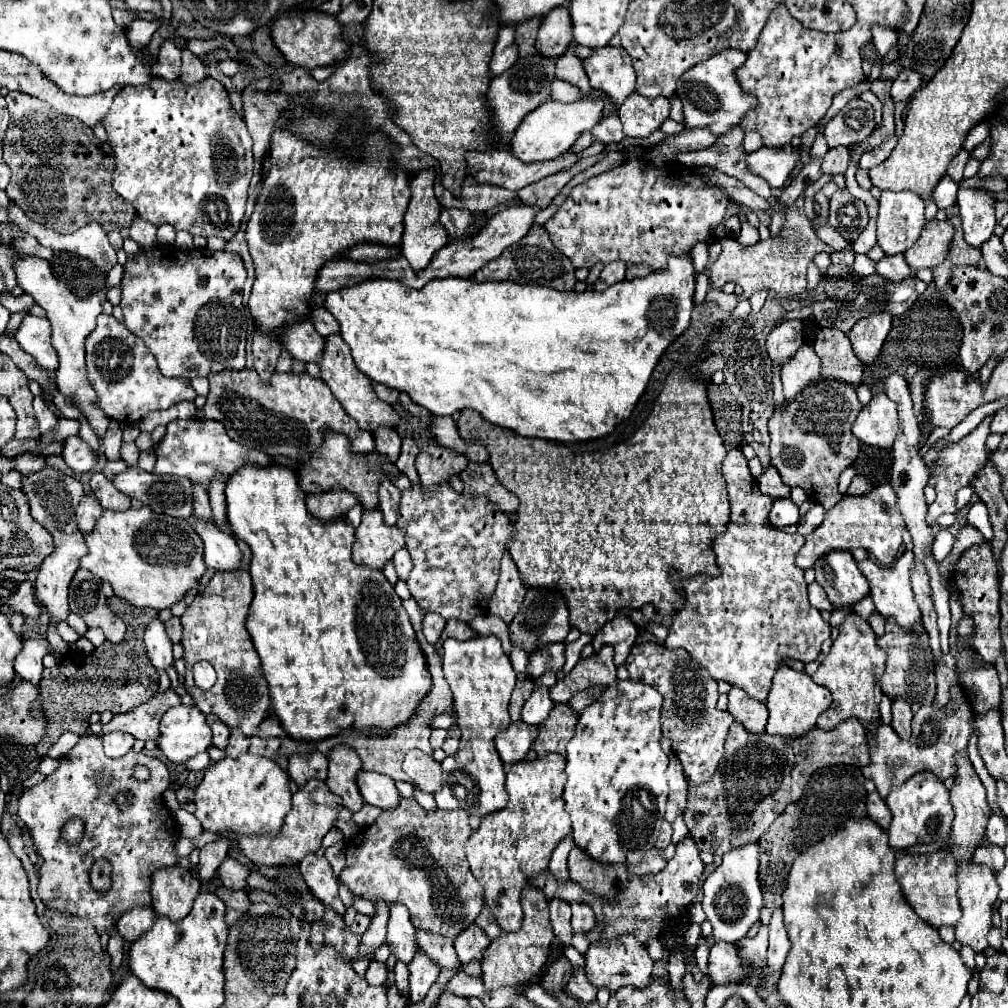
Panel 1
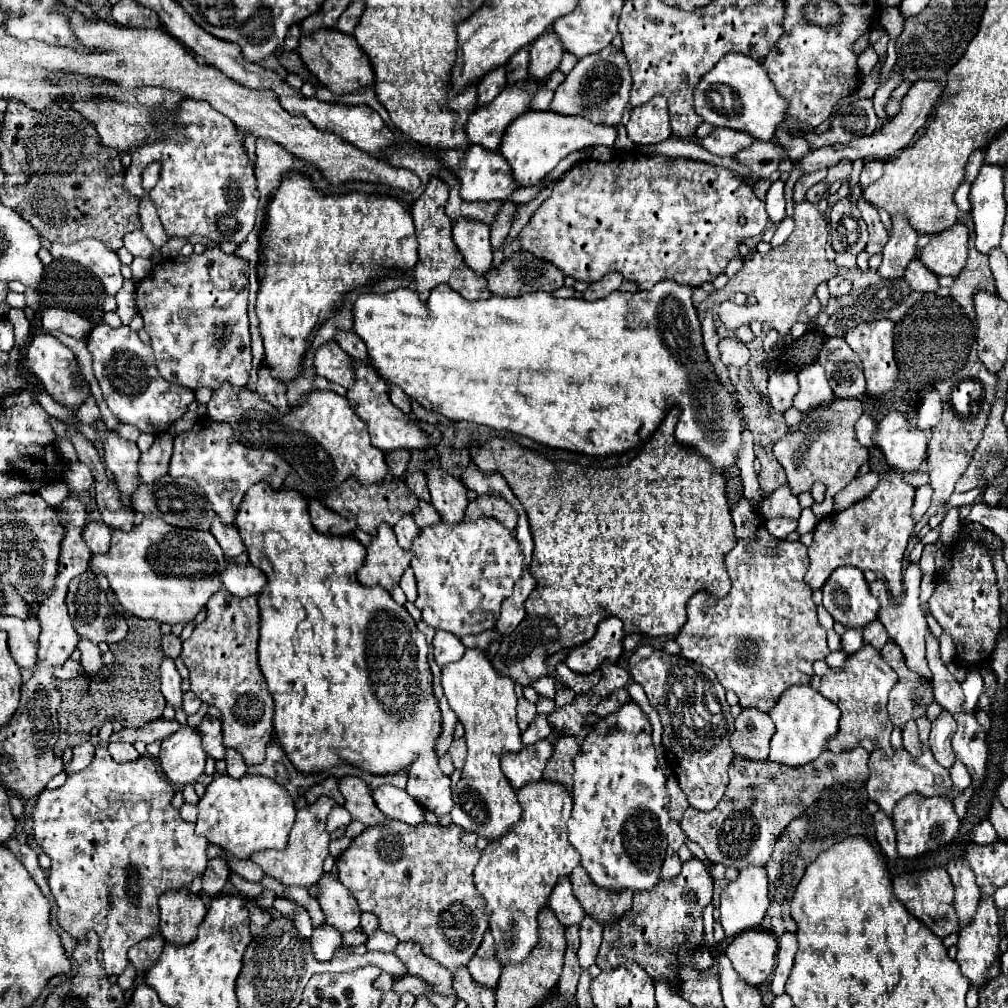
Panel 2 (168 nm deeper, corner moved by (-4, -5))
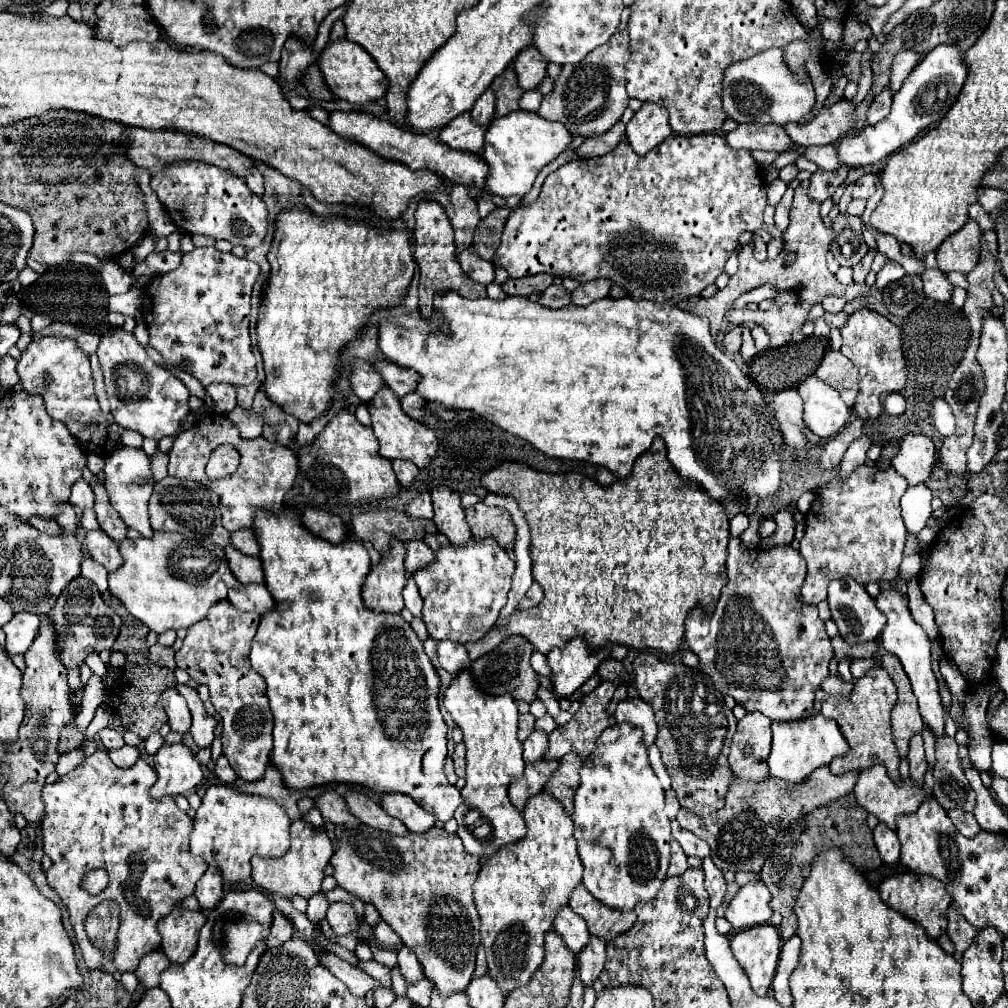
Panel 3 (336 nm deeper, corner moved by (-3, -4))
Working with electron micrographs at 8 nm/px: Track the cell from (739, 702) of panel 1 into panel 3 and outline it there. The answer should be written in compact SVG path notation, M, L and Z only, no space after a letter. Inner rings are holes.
M748 712L738 720L738 730L732 738L728 762L736 776L746 780L764 780L768 776L768 754L770 754L770 724L760 712Z

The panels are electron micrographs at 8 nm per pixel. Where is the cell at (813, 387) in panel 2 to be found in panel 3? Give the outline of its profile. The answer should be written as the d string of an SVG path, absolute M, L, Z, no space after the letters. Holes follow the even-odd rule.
M808 376L798 386L798 392L804 400L804 422L820 438L830 438L850 422L850 408L844 404L840 394L824 384L818 376Z

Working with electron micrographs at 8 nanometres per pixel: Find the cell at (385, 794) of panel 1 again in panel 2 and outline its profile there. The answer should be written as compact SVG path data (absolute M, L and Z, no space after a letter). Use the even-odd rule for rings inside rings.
M381 785L373 791L373 799L389 819L397 819L409 825L421 825L425 821L423 807L413 797L409 797L405 789Z

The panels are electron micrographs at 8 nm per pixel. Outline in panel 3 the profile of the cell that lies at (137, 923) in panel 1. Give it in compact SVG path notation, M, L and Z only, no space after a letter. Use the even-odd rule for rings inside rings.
M162 950L148 952L140 958L140 966L136 970L136 976L144 988L156 988L160 980L160 972L170 964L170 960L164 956Z

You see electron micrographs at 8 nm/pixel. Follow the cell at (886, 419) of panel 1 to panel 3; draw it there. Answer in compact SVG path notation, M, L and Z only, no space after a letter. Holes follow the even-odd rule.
M908 434L900 440L900 450L892 460L892 466L902 474L910 486L926 482L932 476L936 464L936 446L924 434Z

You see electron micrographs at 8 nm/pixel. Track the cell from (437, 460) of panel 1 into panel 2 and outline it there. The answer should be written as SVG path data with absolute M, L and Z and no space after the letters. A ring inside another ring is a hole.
M431 469L427 475L427 485L431 493L431 503L441 519L451 525L461 523L469 505L467 487L443 469Z

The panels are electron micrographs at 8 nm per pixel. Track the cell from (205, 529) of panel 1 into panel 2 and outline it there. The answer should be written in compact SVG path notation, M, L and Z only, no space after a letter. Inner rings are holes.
M227 563L227 571L221 575L221 581L225 585L225 589L229 589L229 593L233 597L251 597L251 595L259 595L265 587L265 577L263 573L253 567L253 565L233 565L233 563Z

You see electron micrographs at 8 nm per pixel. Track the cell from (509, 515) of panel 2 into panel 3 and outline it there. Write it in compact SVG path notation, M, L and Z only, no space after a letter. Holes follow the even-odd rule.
M478 502L466 510L466 522L476 538L492 536L502 548L510 550L514 546L516 528L510 514L504 508L492 508Z

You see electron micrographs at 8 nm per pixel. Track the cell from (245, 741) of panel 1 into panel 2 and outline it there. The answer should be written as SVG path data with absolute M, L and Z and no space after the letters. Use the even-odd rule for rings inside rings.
M225 749L225 763L227 763L227 775L233 779L243 777L247 771L245 761L241 761L241 753L237 753L235 749Z

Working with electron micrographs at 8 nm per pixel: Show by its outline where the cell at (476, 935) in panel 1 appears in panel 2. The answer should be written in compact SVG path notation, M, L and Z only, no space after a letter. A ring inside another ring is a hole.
M475 955L473 961L469 961L467 969L469 969L469 973L471 973L475 983L479 983L483 987L491 987L491 989L497 987L497 981L499 981L499 975L501 975L501 967L497 965L495 959L479 959Z

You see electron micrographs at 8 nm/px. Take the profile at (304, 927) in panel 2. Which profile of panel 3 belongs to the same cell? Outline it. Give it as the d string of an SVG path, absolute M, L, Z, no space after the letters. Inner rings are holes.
M314 948L314 952L316 952L316 958L318 958L318 964L322 964L336 978L340 978L350 988L350 992L354 996L364 996L366 992L372 992L376 988L384 988L384 984L378 978L374 978L374 976L366 974L364 970L360 970L360 968L356 968L356 966L340 960L338 956L328 954L324 950L318 950L318 948Z

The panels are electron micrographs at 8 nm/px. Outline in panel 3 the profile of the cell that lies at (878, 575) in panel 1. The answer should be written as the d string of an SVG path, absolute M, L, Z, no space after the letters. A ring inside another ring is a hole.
M882 590L880 596L876 598L876 606L878 610L882 610L886 614L886 624L882 630L882 648L894 656L898 656L898 660L904 666L904 672L908 674L910 682L912 682L912 692L918 698L918 706L920 706L920 714L924 718L924 722L932 728L934 734L942 734L944 732L944 710L942 710L942 702L940 702L940 694L938 694L938 680L932 674L932 666L930 666L930 640L928 634L924 632L924 628L914 622L910 608L908 608L908 598L902 596L898 590Z

